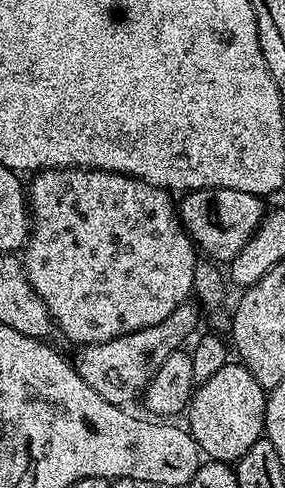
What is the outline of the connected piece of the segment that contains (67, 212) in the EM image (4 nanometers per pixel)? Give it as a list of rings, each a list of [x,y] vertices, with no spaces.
[[[46,168],[35,173],[35,175],[31,177],[31,180],[27,185],[26,195],[28,197],[30,215],[34,223],[32,225],[32,231],[29,235],[27,245],[22,252],[22,263],[24,266],[24,273],[27,274],[29,282],[34,286],[36,293],[42,298],[42,302],[46,302],[46,306],[50,310],[50,314],[52,315],[55,327],[58,329],[59,335],[61,332],[66,339],[73,340],[73,342],[76,343],[76,346],[83,346],[86,344],[105,344],[108,340],[112,340],[115,336],[125,336],[134,330],[142,330],[146,326],[154,326],[158,322],[162,322],[162,318],[166,318],[169,314],[171,314],[178,304],[185,303],[185,301],[193,295],[192,283],[194,282],[194,266],[198,249],[196,245],[192,243],[192,238],[189,236],[188,231],[184,229],[183,222],[180,221],[177,201],[174,199],[173,193],[169,192],[168,189],[159,188],[150,182],[142,182],[133,176],[123,176],[117,172],[103,172],[97,168]]]

